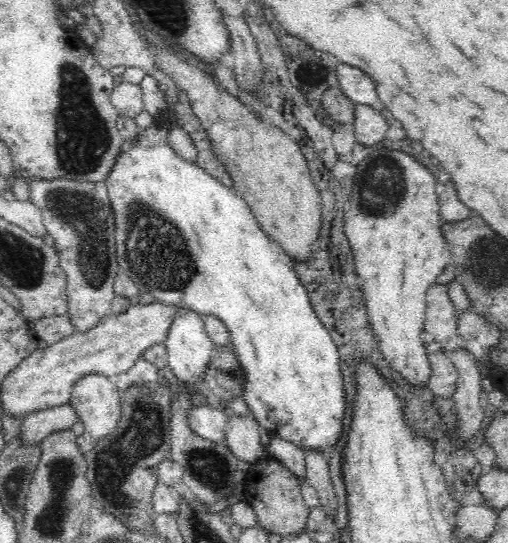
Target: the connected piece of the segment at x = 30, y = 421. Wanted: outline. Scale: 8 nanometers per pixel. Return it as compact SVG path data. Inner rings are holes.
M69 402L58 407L29 413L22 418L18 436L23 444L39 444L49 432L72 428L77 418L77 413Z

